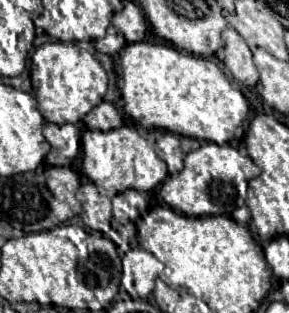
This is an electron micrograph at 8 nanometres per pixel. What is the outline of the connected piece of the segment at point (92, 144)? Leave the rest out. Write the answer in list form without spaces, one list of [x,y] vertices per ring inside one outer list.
[[[121,126],[115,128],[113,132],[85,130],[81,146],[83,146],[83,172],[107,196],[119,194],[129,188],[149,192],[167,178],[167,164],[155,154],[155,148],[143,136],[137,134],[133,126]]]

